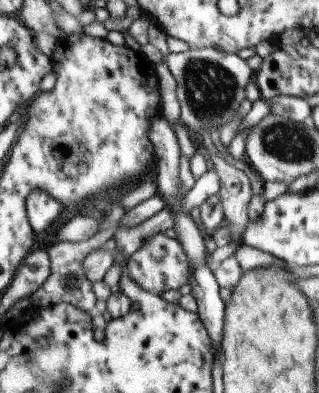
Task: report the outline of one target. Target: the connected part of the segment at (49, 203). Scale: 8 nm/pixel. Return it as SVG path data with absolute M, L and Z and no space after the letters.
M35 189L26 198L26 207L31 226L39 234L49 232L63 214L63 203L49 195L45 189Z

